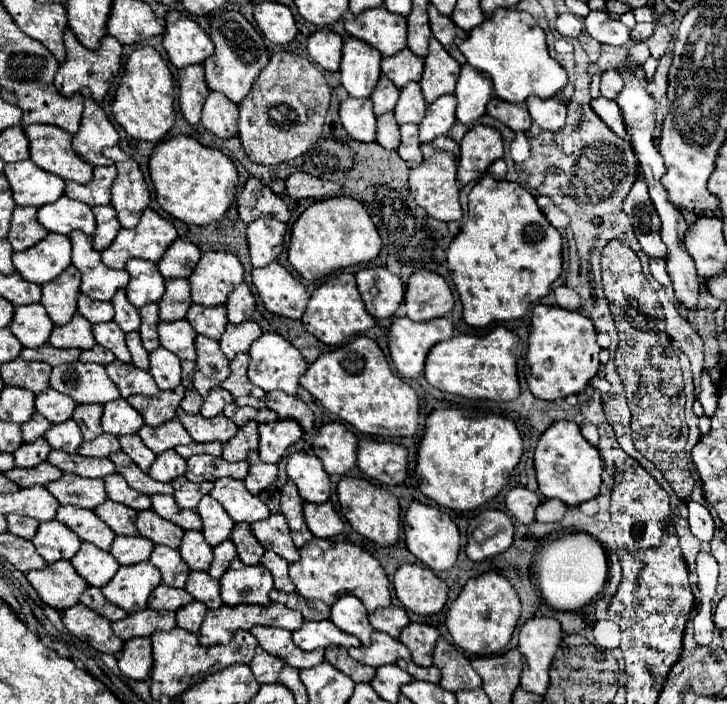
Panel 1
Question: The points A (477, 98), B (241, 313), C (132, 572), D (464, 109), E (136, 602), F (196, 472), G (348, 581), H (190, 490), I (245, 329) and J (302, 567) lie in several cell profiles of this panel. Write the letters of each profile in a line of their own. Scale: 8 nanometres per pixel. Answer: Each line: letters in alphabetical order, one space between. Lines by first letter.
A D
B
C E
F
G J
H
I

